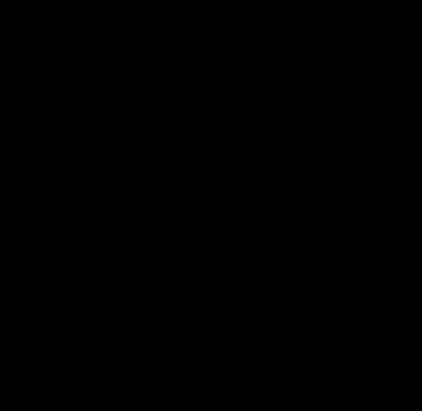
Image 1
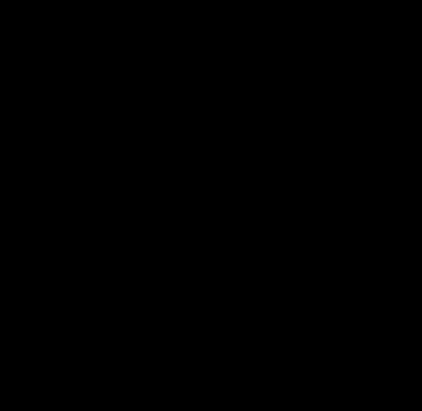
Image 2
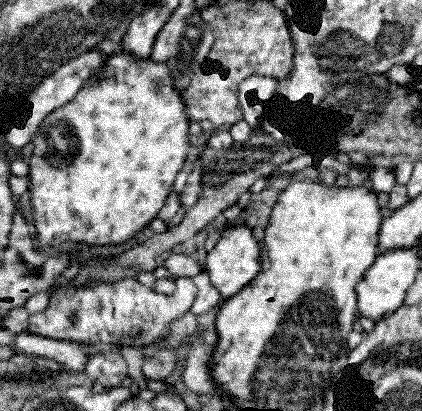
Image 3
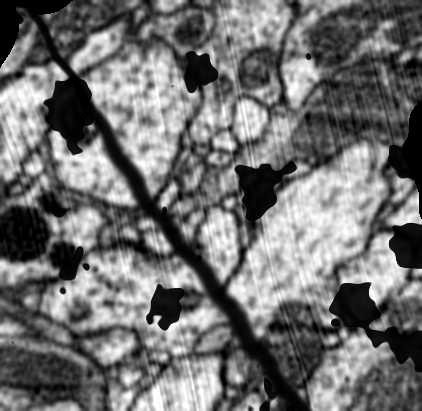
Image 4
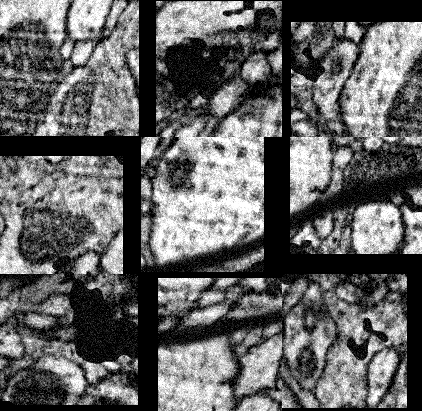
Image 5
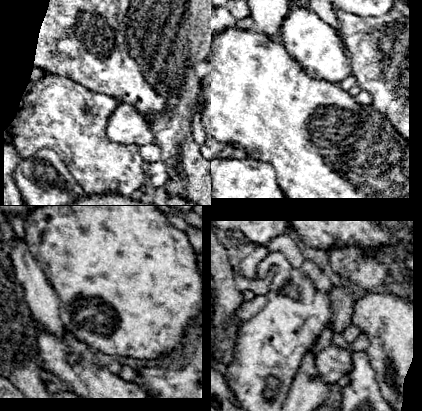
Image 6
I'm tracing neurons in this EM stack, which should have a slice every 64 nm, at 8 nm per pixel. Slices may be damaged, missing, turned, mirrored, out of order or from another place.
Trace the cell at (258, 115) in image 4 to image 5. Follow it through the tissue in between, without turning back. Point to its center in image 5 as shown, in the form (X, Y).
(381, 372)

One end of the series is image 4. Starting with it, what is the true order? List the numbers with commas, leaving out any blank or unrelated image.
4, 6, 3, 5

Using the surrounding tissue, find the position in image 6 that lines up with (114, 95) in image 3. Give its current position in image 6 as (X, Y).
(68, 254)

